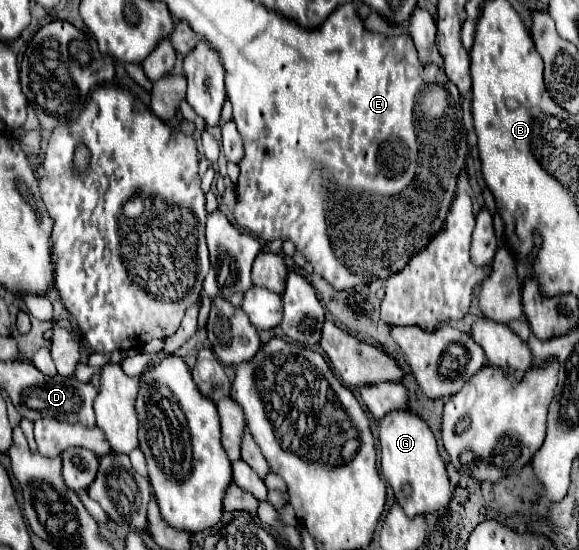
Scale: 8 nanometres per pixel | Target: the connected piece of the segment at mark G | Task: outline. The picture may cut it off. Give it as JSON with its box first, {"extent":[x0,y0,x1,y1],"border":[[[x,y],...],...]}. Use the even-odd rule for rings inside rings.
{"extent":[378,411,452,519],"border":[[[390,411],[378,421],[378,441],[380,441],[380,471],[390,483],[398,505],[412,519],[416,515],[426,515],[448,505],[452,497],[452,487],[448,483],[444,461],[438,453],[438,443],[430,427],[412,411]]]}

